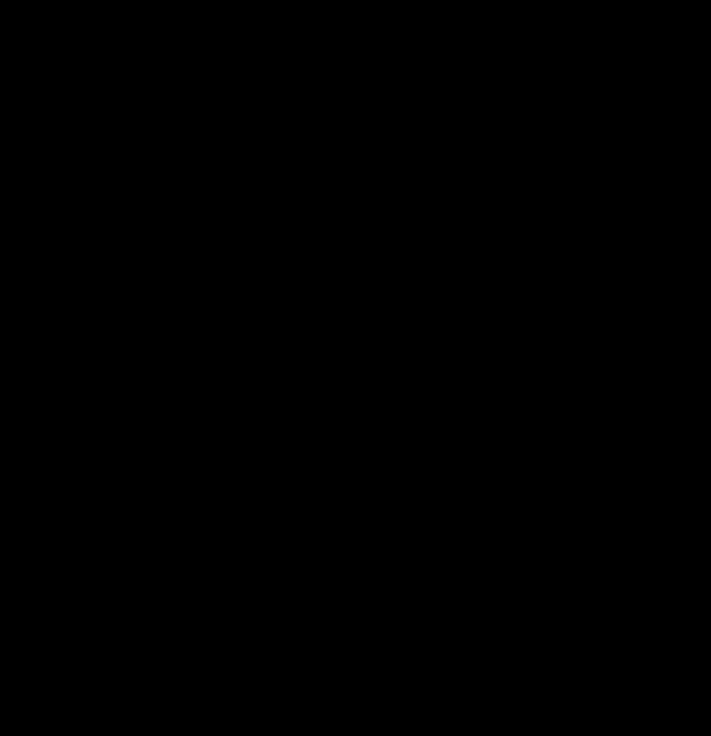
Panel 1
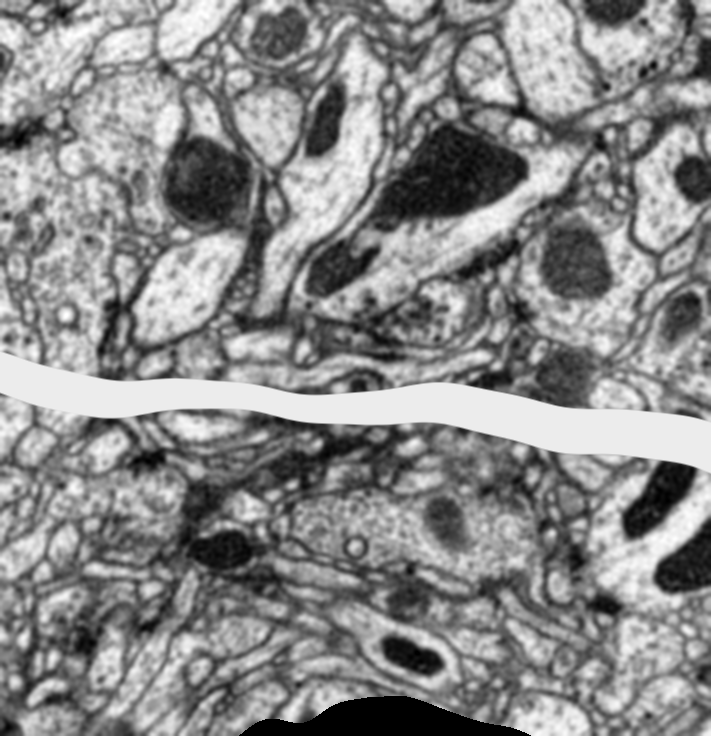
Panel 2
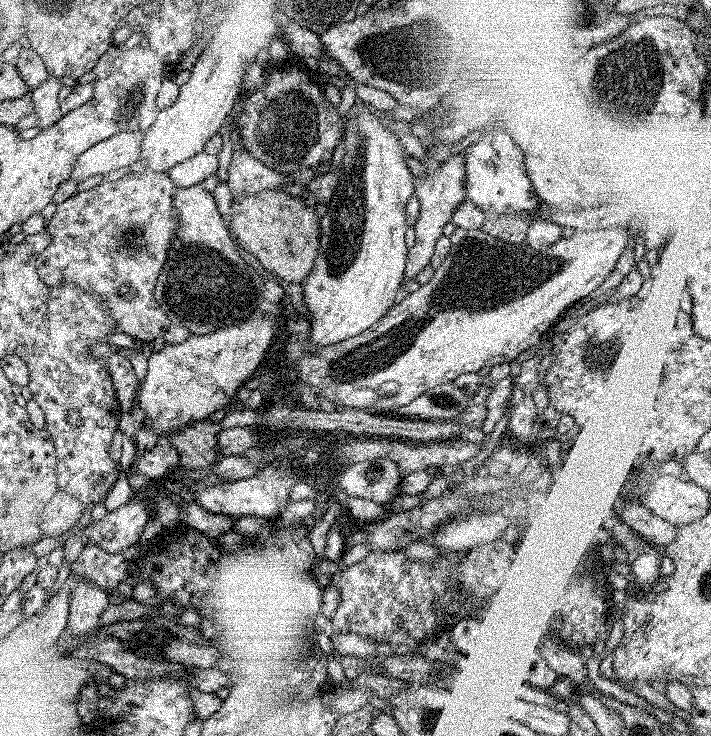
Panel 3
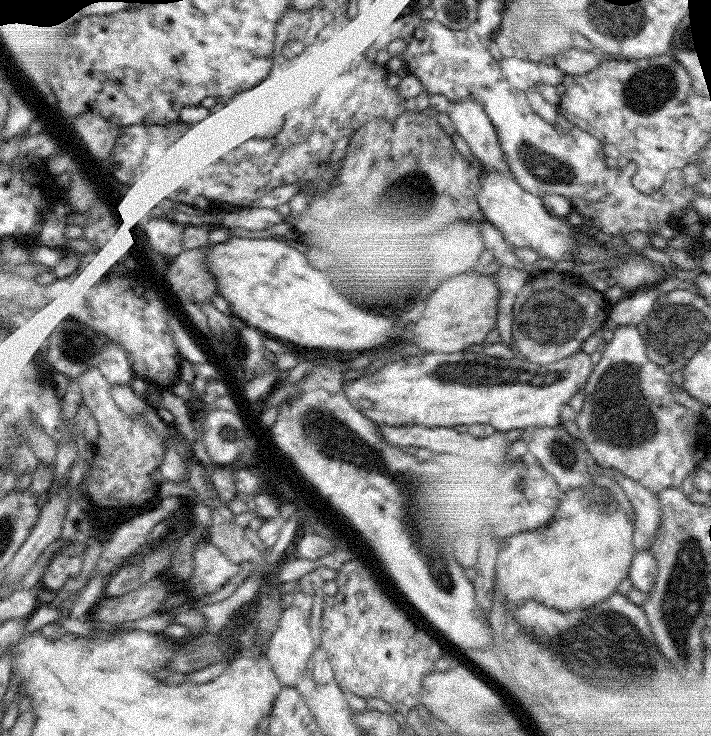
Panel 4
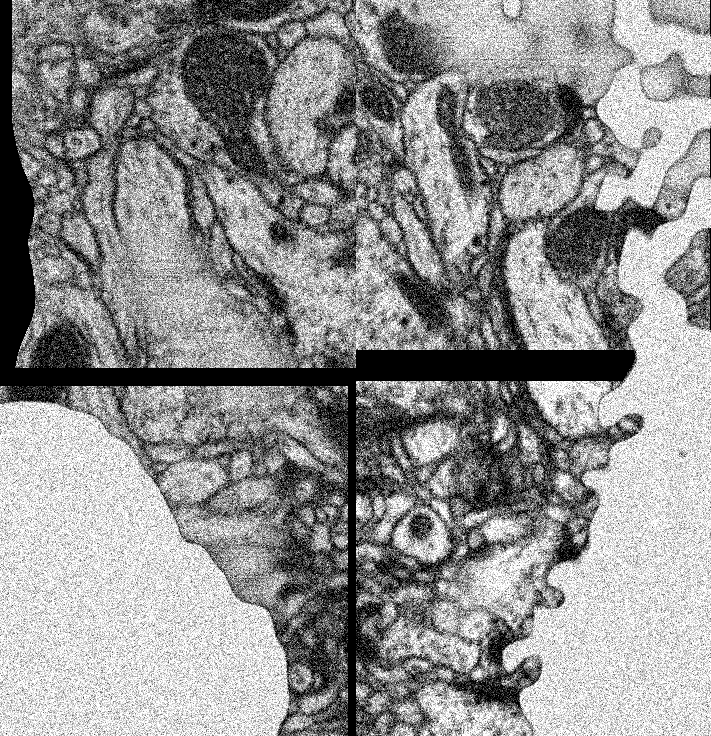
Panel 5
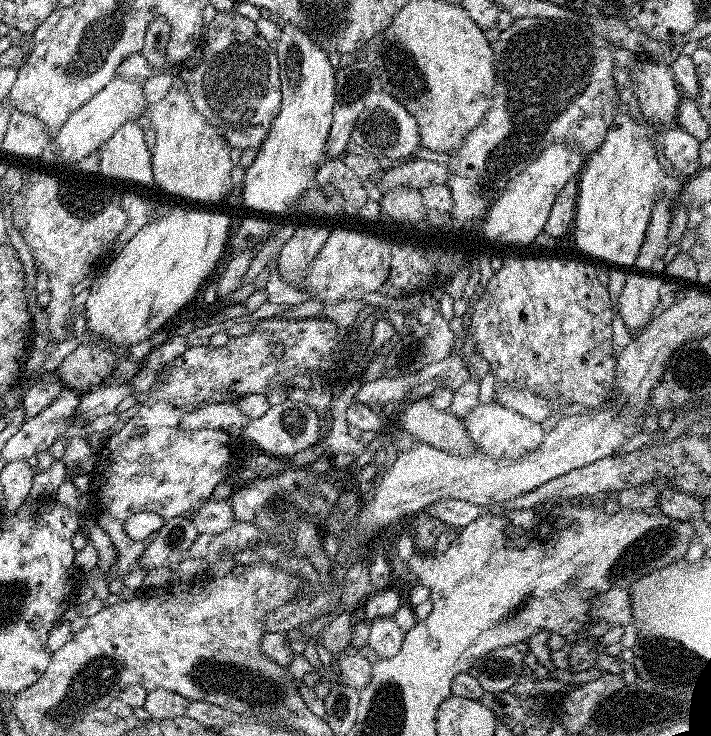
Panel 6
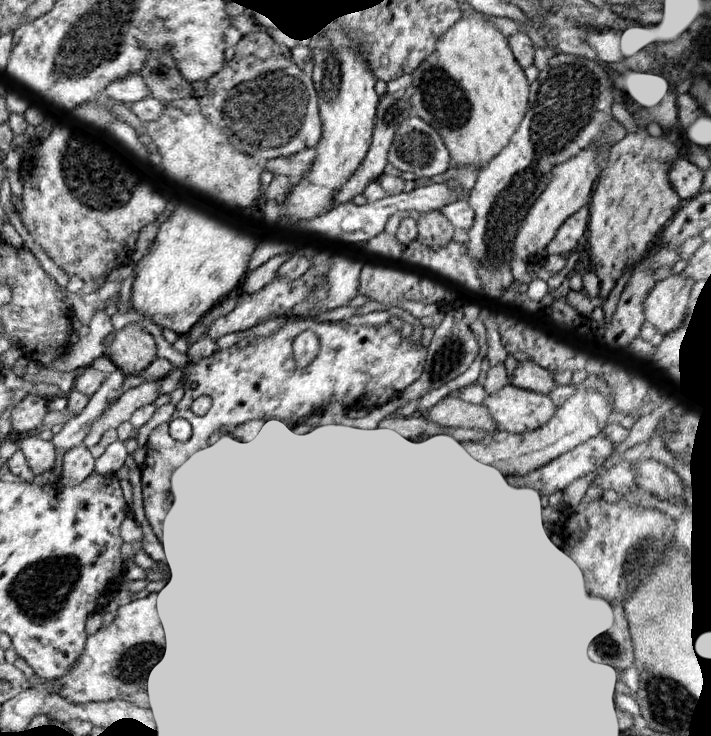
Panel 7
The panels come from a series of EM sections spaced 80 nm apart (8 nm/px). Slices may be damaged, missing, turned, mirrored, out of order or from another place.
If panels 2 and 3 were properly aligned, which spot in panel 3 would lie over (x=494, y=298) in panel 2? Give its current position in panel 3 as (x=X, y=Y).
(x=524, y=382)

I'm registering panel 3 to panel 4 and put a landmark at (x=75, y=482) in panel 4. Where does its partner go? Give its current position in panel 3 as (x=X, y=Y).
(x=399, y=659)

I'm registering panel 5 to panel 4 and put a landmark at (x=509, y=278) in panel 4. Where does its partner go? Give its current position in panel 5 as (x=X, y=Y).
(x=566, y=147)

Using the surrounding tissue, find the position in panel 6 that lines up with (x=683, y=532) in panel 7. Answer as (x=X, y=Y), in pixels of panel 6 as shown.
(x=689, y=536)

